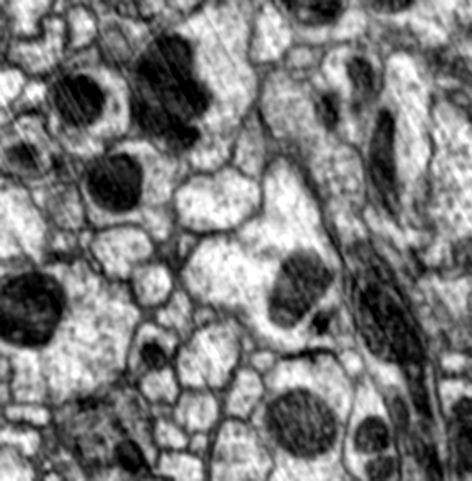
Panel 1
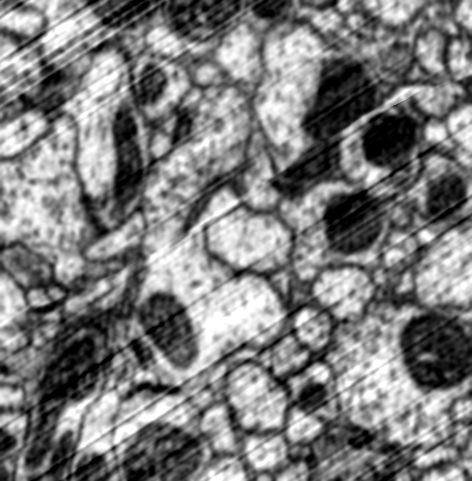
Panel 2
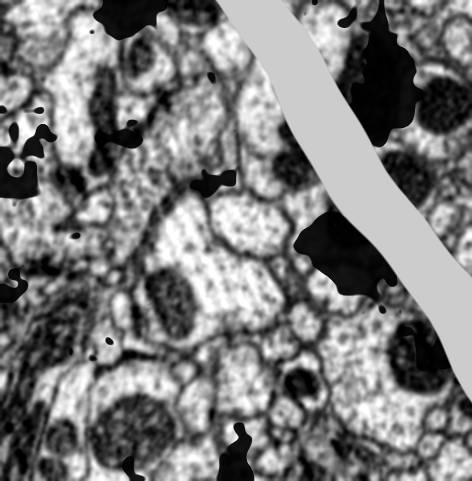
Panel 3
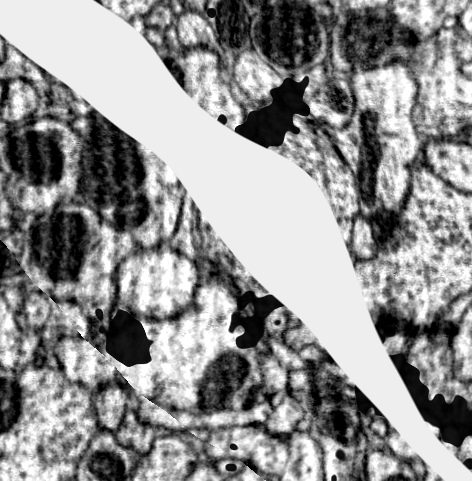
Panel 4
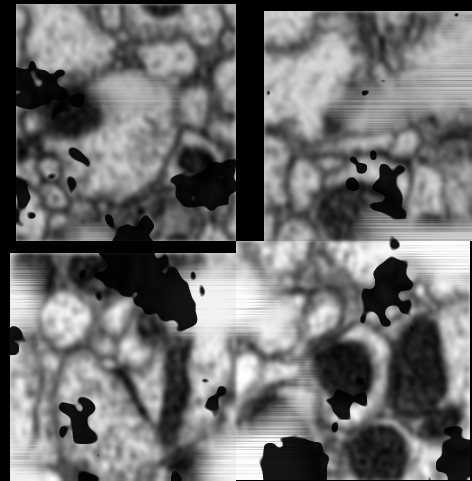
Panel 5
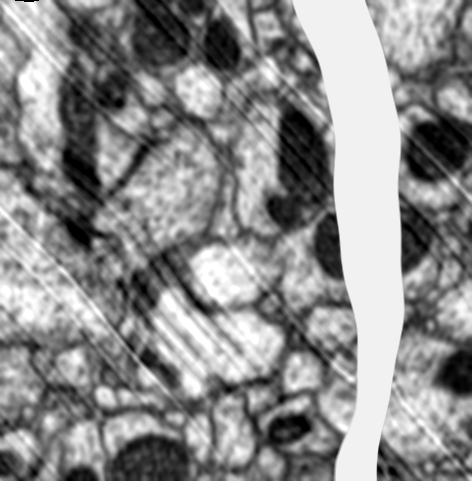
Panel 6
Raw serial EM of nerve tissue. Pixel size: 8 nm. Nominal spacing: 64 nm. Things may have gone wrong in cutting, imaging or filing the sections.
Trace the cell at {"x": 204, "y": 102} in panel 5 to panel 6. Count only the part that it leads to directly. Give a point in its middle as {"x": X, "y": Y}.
{"x": 302, "y": 370}

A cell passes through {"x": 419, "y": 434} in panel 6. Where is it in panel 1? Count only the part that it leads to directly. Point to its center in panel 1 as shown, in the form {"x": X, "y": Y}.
{"x": 61, "y": 351}

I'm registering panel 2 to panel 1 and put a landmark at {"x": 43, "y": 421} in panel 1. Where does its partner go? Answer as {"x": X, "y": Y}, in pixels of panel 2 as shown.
{"x": 420, "y": 462}

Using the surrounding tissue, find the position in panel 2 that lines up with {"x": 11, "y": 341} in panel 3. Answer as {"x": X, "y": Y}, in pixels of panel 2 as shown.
{"x": 28, "y": 382}

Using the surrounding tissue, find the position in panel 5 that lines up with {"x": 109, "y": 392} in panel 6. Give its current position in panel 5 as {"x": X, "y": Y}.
{"x": 401, "y": 138}

